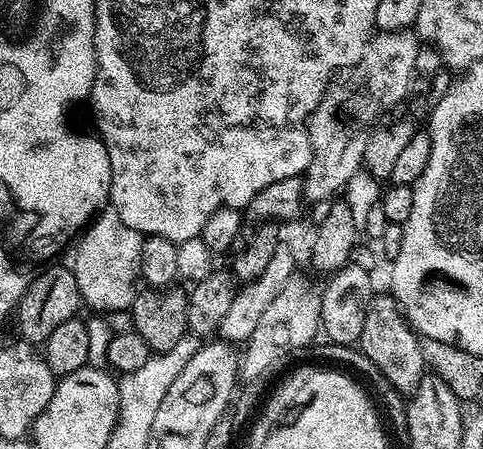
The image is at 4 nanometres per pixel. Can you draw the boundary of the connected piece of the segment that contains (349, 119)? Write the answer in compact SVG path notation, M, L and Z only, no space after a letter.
M412 29L386 30L374 33L369 39L367 48L361 59L354 66L346 66L337 71L329 89L325 91L323 100L309 117L309 143L311 144L311 164L305 169L303 185L305 188L304 201L328 203L336 199L344 191L345 185L362 169L365 161L365 149L369 134L374 130L377 117L384 106L393 106L408 95L409 84L415 78L415 56L419 39Z

